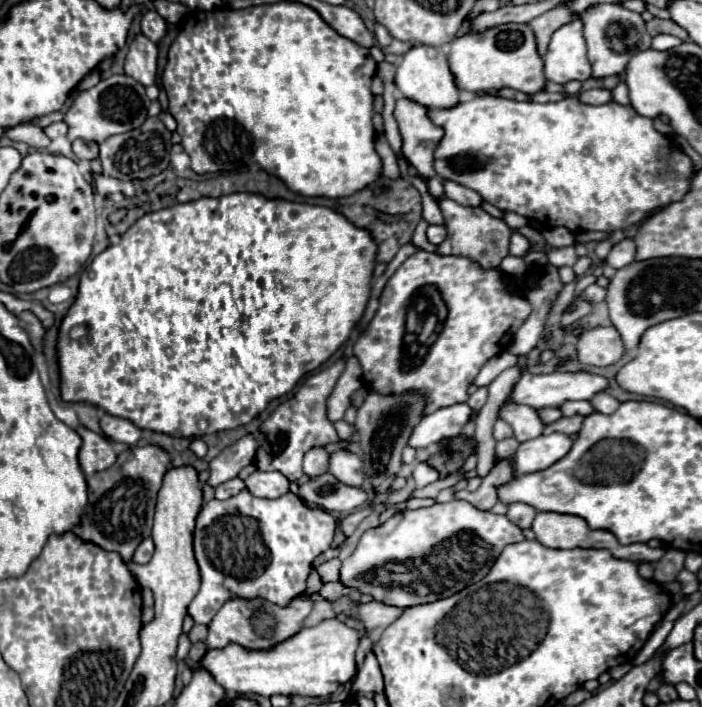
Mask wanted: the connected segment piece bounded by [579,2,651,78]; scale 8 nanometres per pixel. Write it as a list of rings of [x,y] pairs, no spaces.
[[[615,2],[615,4],[593,4],[593,6],[589,6],[587,10],[583,10],[583,12],[579,14],[579,18],[581,18],[581,22],[583,22],[583,34],[585,34],[585,40],[587,40],[589,62],[591,62],[591,66],[593,66],[593,76],[595,76],[595,78],[605,78],[605,76],[611,76],[611,74],[621,74],[621,72],[625,70],[629,58],[635,54],[633,50],[623,50],[623,52],[615,52],[615,50],[613,50],[613,46],[611,46],[611,36],[607,36],[607,28],[609,28],[611,24],[617,24],[617,22],[621,22],[621,24],[631,24],[631,28],[641,34],[641,50],[651,48],[651,36],[649,36],[647,30],[645,30],[645,20],[641,18],[641,14],[627,10],[625,6],[621,6],[621,4],[617,4],[617,2]]]

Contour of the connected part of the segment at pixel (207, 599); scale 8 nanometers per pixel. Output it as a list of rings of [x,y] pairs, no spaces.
[[[241,490],[229,500],[209,500],[195,524],[193,532],[193,550],[195,560],[201,570],[201,588],[199,594],[189,604],[189,616],[195,624],[209,624],[213,616],[221,610],[227,600],[235,598],[263,598],[277,606],[289,606],[299,594],[307,588],[307,578],[313,572],[313,560],[331,546],[335,532],[335,518],[321,508],[305,508],[295,494],[285,494],[277,500],[263,500],[251,496],[247,490]]]

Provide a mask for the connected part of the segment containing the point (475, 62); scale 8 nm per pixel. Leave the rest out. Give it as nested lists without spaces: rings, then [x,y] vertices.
[[[503,24],[483,34],[465,34],[451,42],[449,66],[461,90],[491,92],[499,88],[513,88],[525,94],[545,90],[547,78],[543,74],[543,56],[537,52],[535,34],[529,24]]]

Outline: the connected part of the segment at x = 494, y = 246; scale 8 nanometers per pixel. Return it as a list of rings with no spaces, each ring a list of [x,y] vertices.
[[[443,198],[439,202],[439,208],[443,212],[445,228],[447,228],[447,238],[435,250],[439,256],[463,256],[463,258],[469,258],[471,262],[477,262],[483,270],[499,268],[501,260],[509,256],[511,228],[503,220],[493,218],[481,208],[461,206],[449,198]]]

